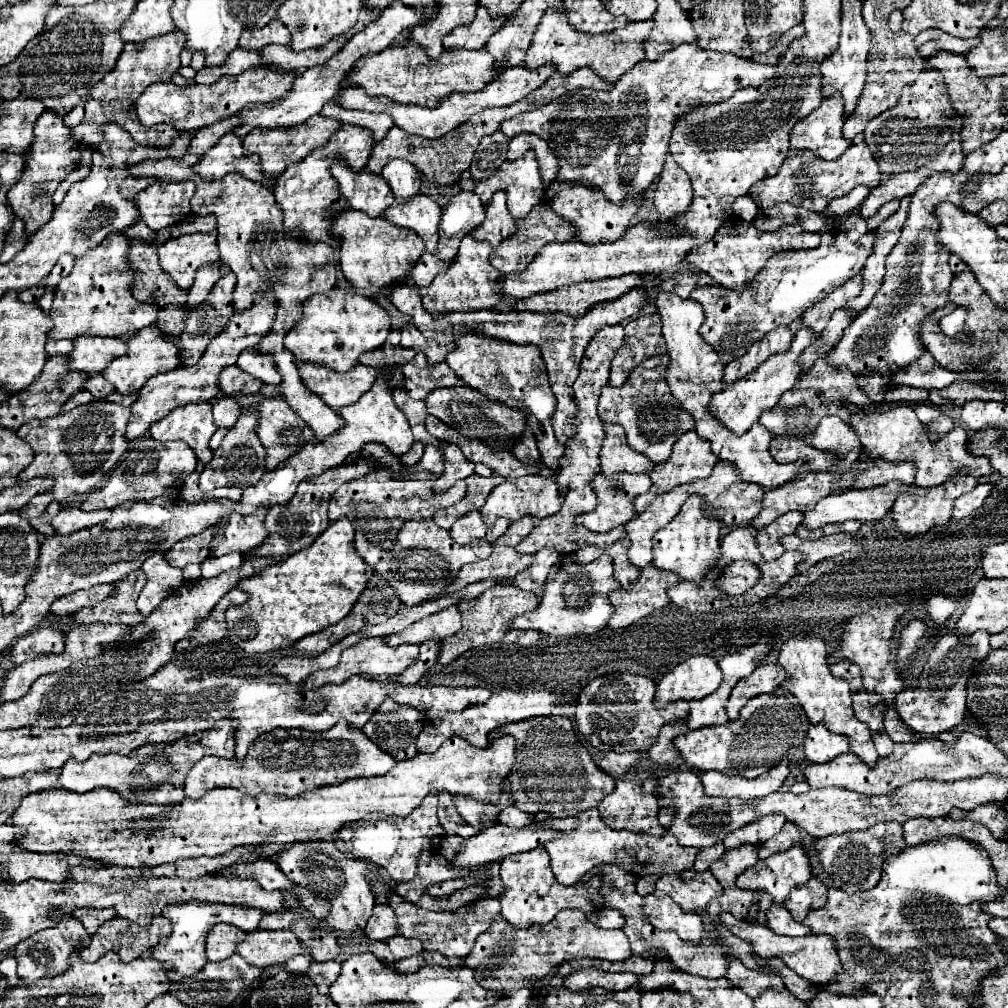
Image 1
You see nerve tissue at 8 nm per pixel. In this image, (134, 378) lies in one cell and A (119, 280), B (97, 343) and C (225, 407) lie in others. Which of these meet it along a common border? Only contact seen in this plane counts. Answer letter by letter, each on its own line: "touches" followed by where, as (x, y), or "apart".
A: touches (140, 329)
B: touches (119, 356)
C: apart

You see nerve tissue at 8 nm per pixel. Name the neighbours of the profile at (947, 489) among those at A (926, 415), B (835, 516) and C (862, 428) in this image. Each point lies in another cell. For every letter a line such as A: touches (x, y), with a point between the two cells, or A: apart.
A: apart
B: touches (895, 501)
C: touches (944, 482)

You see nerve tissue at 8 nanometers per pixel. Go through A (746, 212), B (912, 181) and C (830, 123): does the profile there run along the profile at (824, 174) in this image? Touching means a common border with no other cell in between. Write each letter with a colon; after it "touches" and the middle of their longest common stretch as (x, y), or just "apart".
A: touches (754, 201)
B: touches (877, 185)
C: touches (820, 157)

